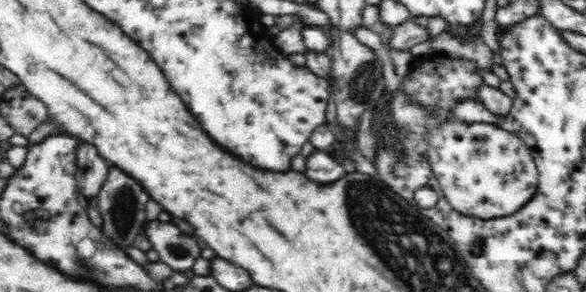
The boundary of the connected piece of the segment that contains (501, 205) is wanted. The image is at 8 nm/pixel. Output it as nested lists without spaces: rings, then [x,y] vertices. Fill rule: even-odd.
[[[442,120],[429,132],[429,166],[452,209],[477,218],[516,213],[534,197],[539,172],[527,146],[492,124]]]

